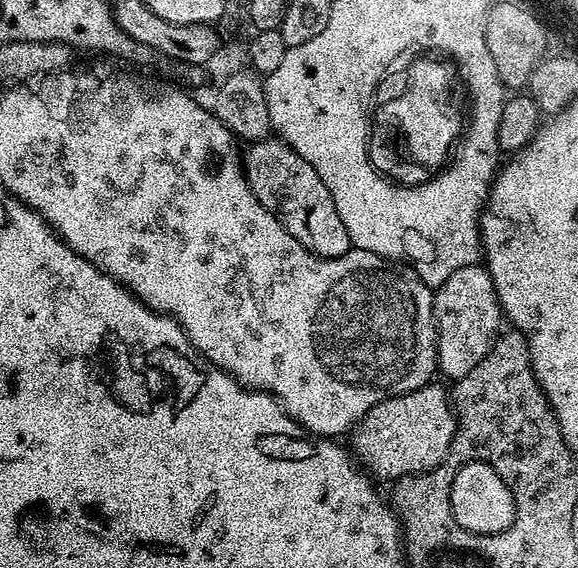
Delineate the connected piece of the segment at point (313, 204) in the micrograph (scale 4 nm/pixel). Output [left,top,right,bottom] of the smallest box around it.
[242,137,352,259]

